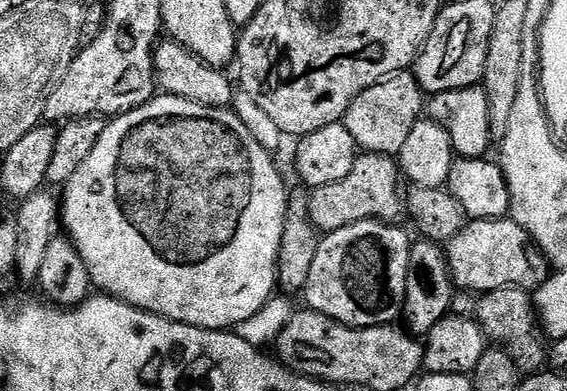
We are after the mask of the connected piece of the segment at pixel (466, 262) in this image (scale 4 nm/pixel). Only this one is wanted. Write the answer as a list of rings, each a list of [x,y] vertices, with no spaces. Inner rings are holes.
[[[510,218],[502,220],[471,220],[457,238],[445,245],[451,281],[460,293],[482,294],[502,288],[534,290],[547,281],[549,265],[531,241]]]

